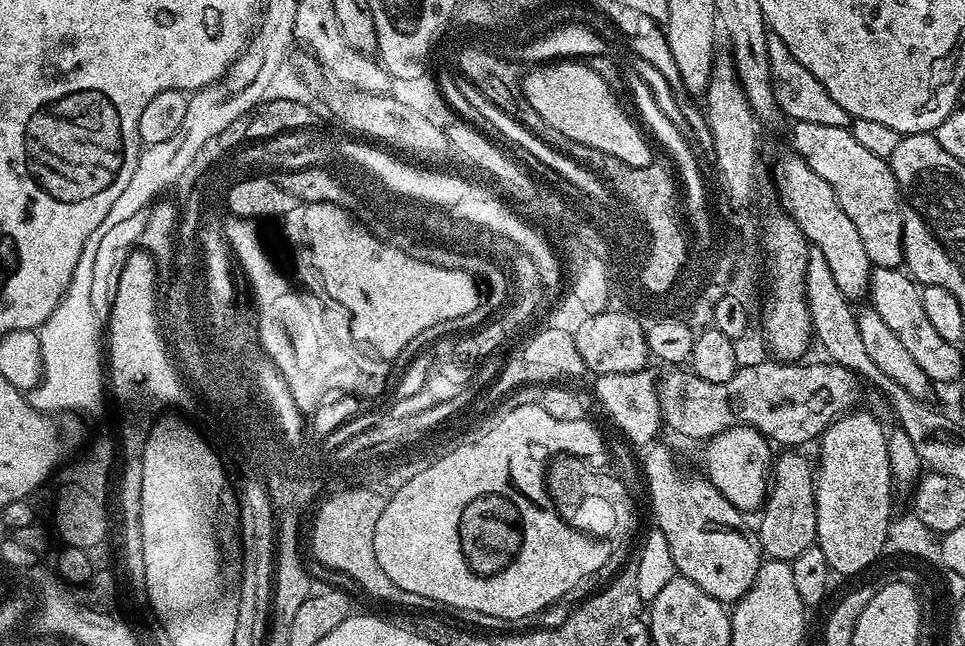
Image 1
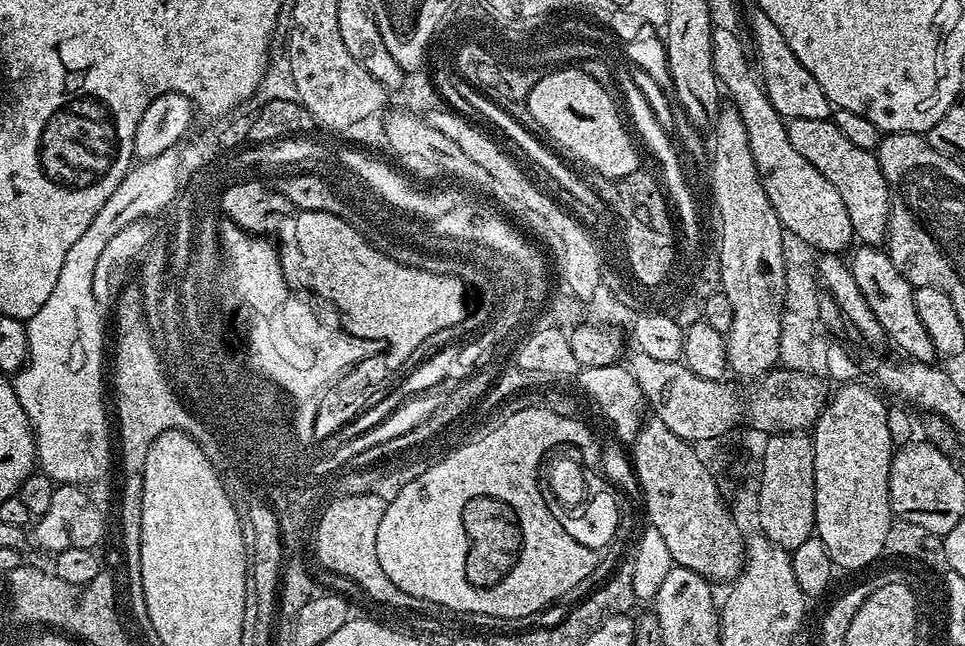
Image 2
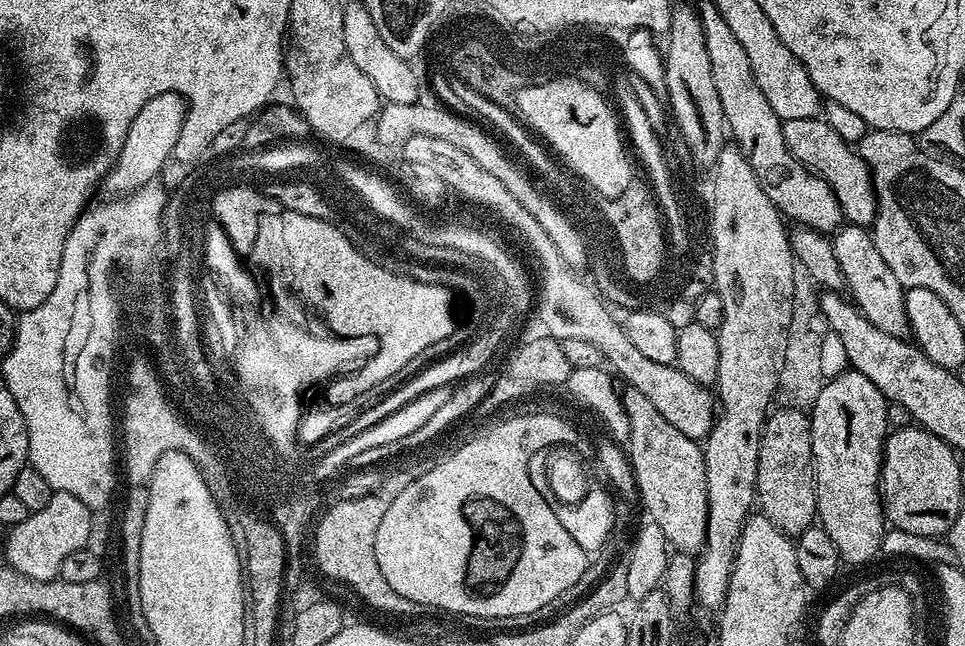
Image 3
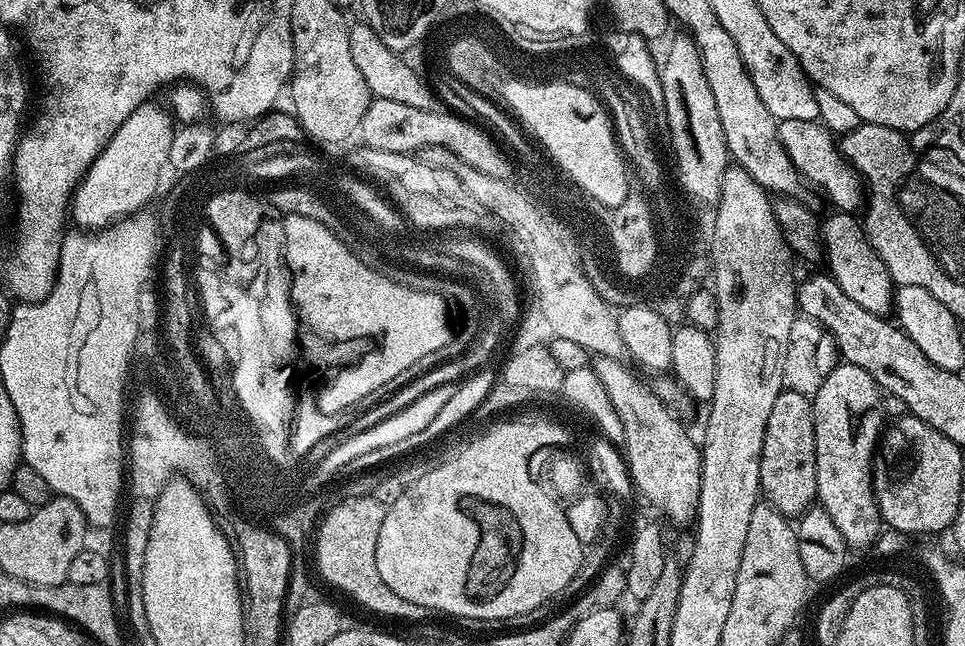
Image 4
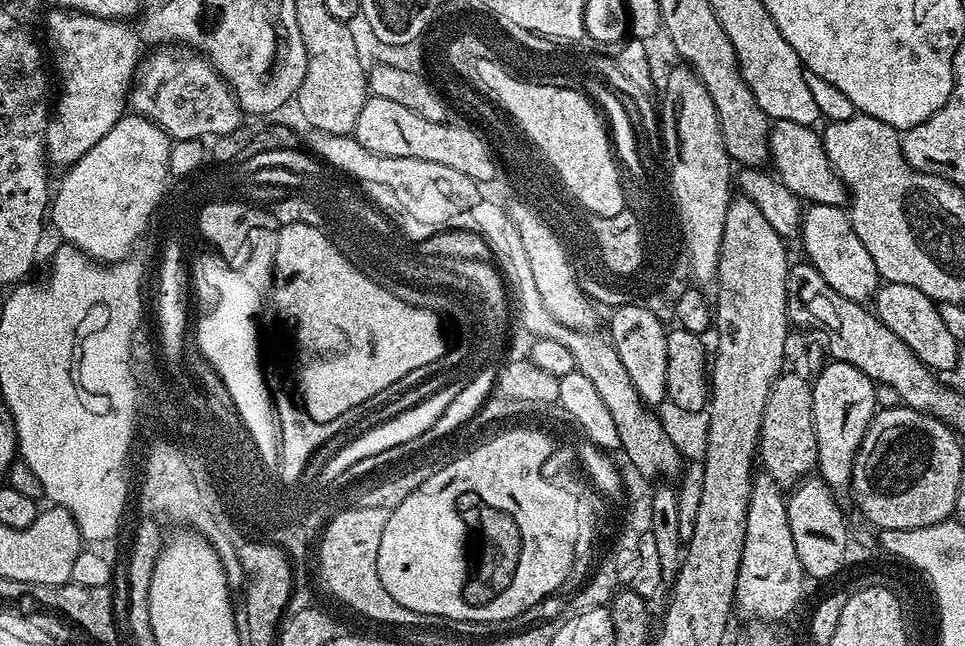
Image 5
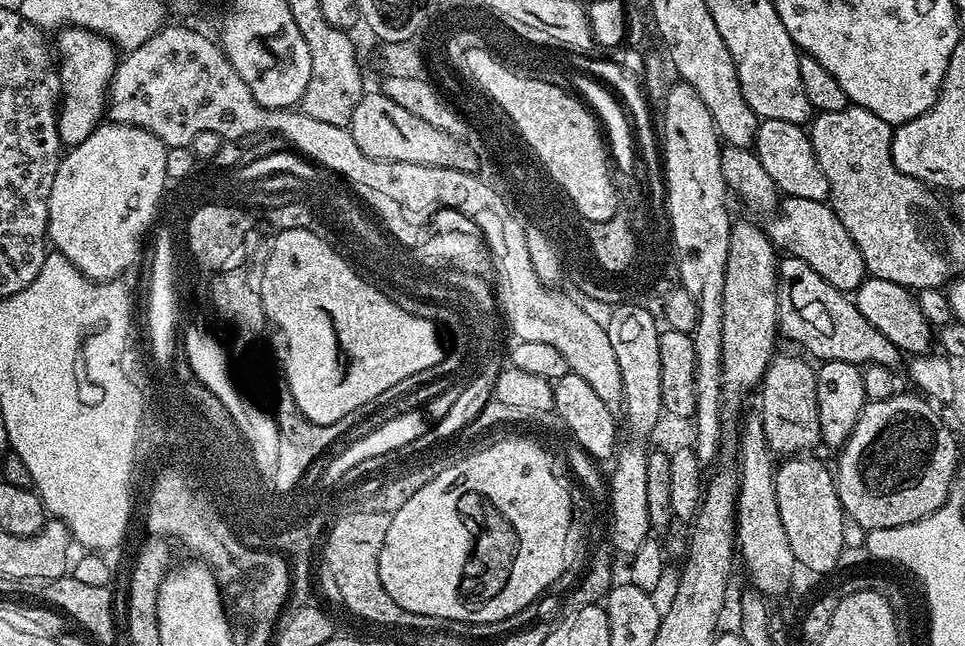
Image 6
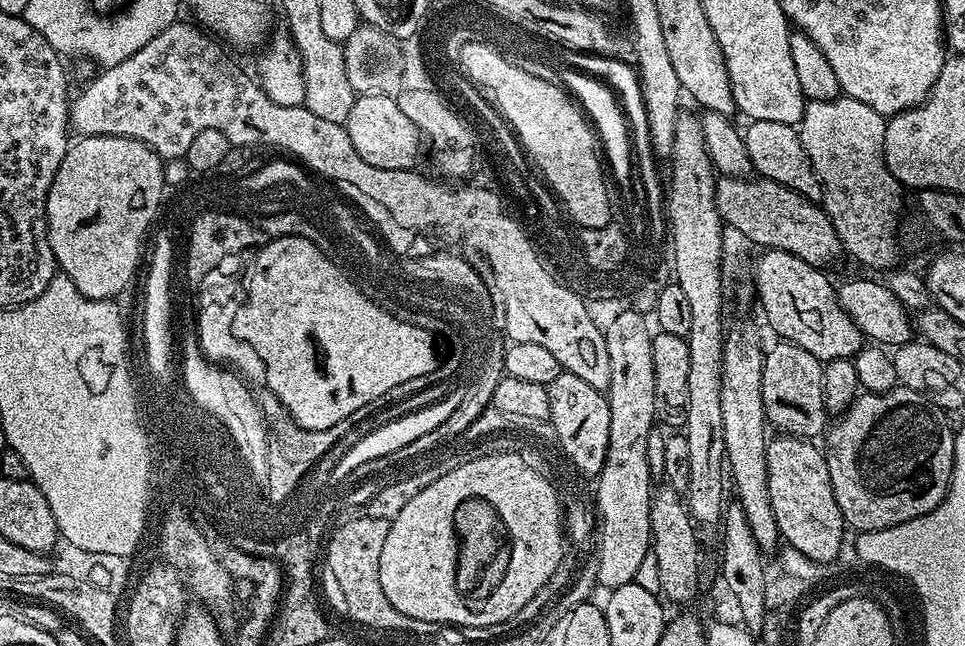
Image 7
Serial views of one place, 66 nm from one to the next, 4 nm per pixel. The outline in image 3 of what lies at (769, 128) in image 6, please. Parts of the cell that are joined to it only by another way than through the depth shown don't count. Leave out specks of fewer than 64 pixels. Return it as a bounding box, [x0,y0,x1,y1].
[782,116,876,226]

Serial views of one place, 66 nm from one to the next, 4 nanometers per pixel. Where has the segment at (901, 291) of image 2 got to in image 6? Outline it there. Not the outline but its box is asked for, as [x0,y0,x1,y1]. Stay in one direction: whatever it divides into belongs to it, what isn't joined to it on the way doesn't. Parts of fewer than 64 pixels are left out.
[766,196,866,293]

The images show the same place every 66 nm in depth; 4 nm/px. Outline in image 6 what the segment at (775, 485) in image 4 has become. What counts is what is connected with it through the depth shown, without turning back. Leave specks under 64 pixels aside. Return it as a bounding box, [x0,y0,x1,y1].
[758,355,821,458]

